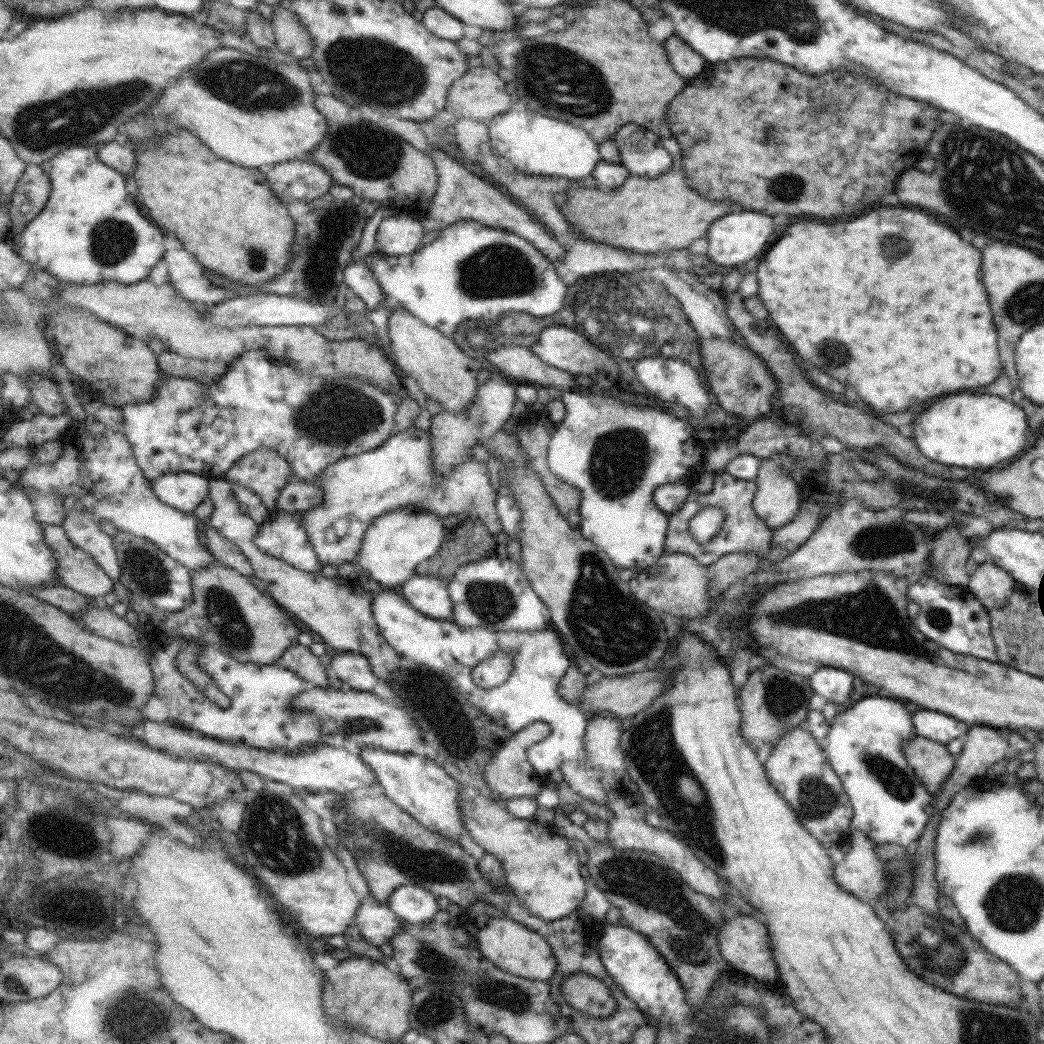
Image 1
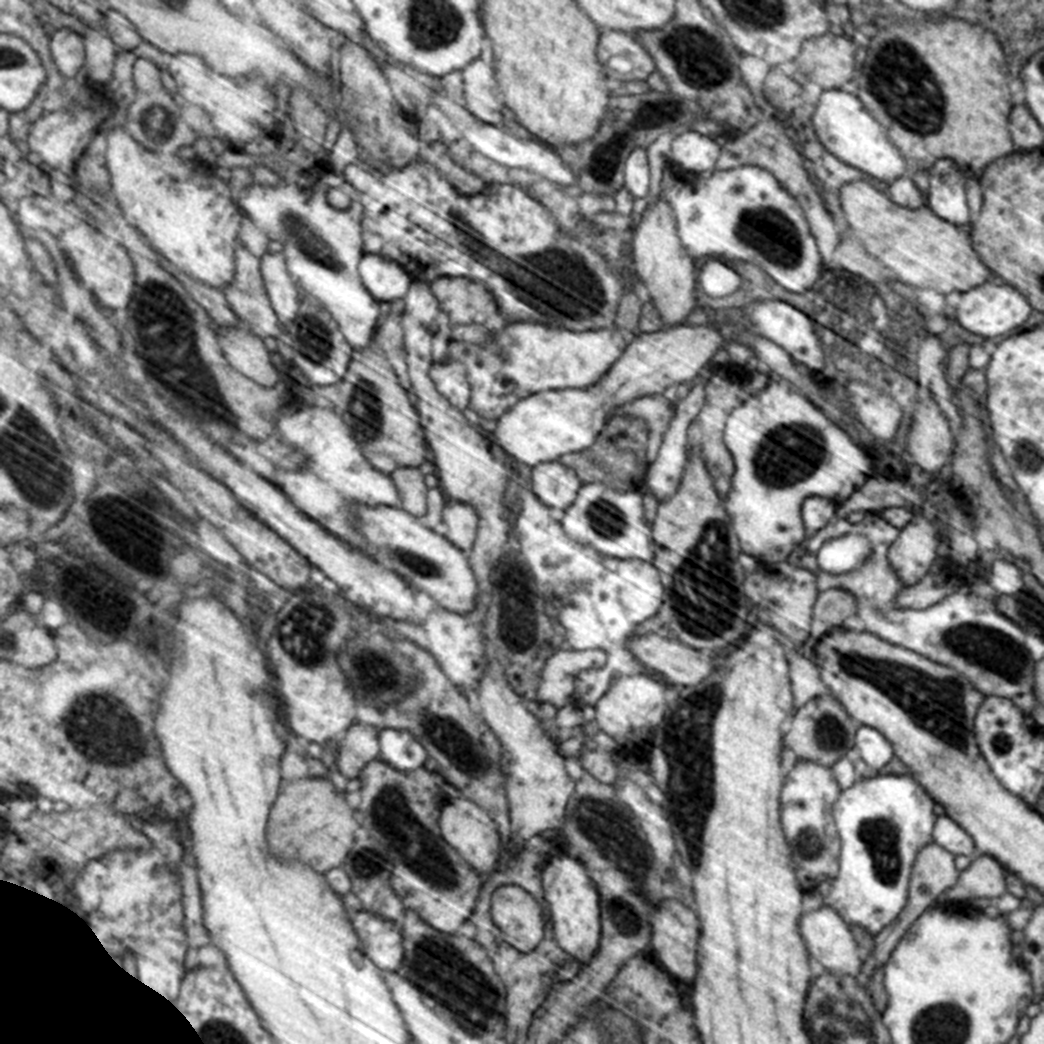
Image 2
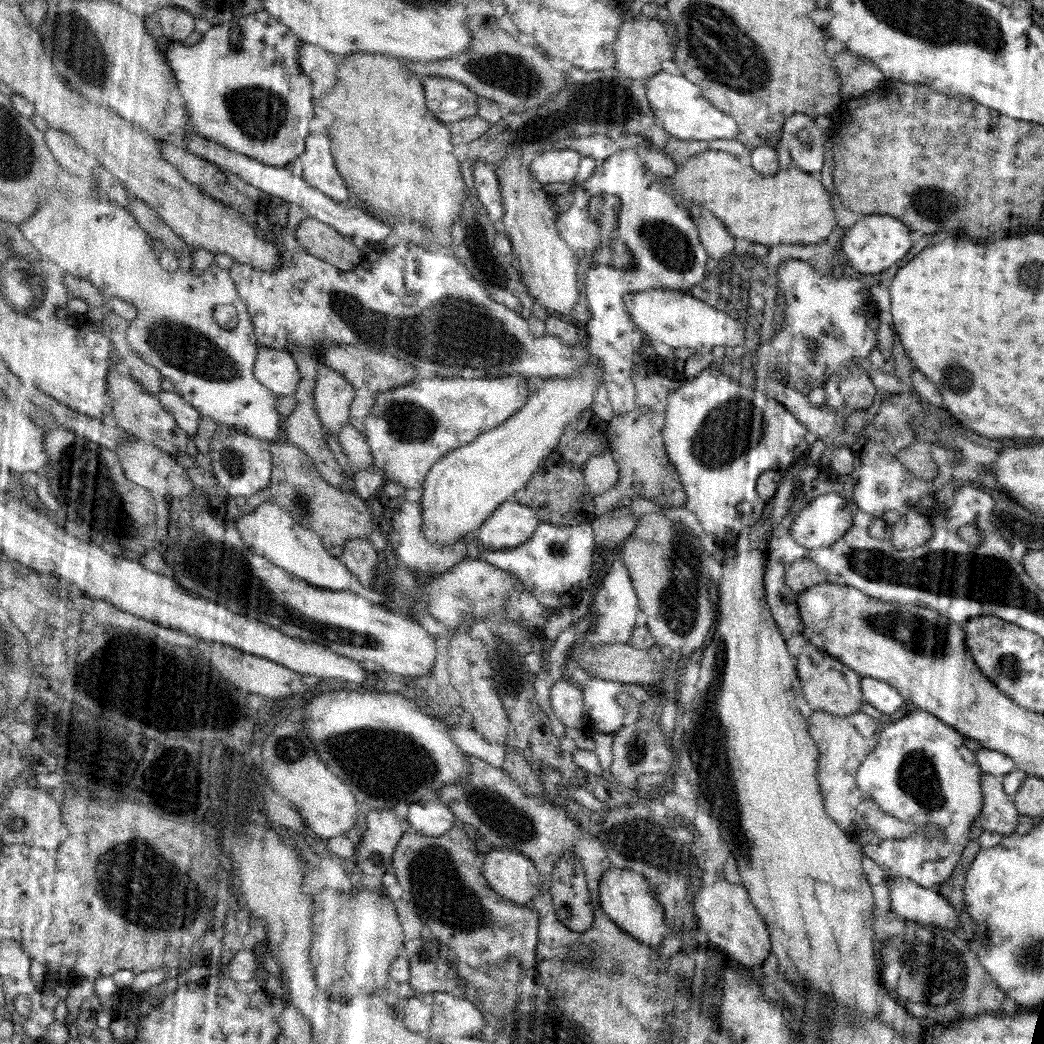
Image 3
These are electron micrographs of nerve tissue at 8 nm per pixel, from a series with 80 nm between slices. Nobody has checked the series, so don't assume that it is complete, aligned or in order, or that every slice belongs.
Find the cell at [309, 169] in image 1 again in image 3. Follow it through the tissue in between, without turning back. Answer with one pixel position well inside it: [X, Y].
[449, 101]

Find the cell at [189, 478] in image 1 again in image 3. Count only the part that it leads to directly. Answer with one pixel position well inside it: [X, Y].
[277, 370]

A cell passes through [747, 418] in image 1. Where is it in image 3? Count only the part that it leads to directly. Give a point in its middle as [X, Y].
[857, 390]

